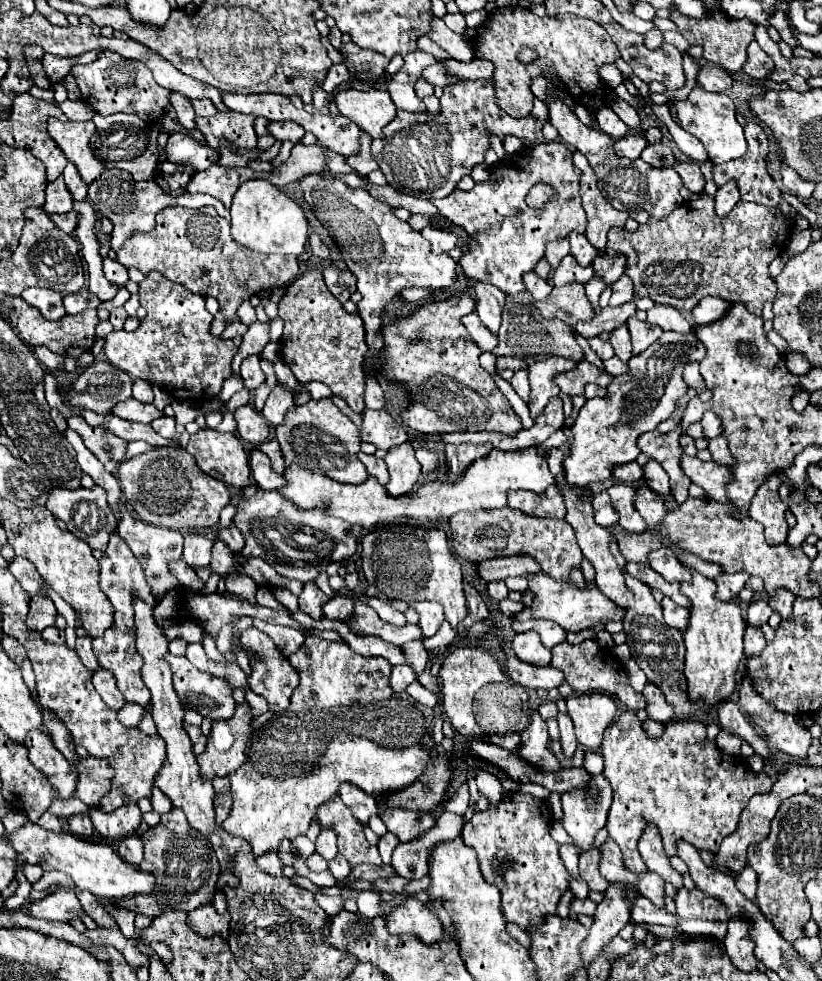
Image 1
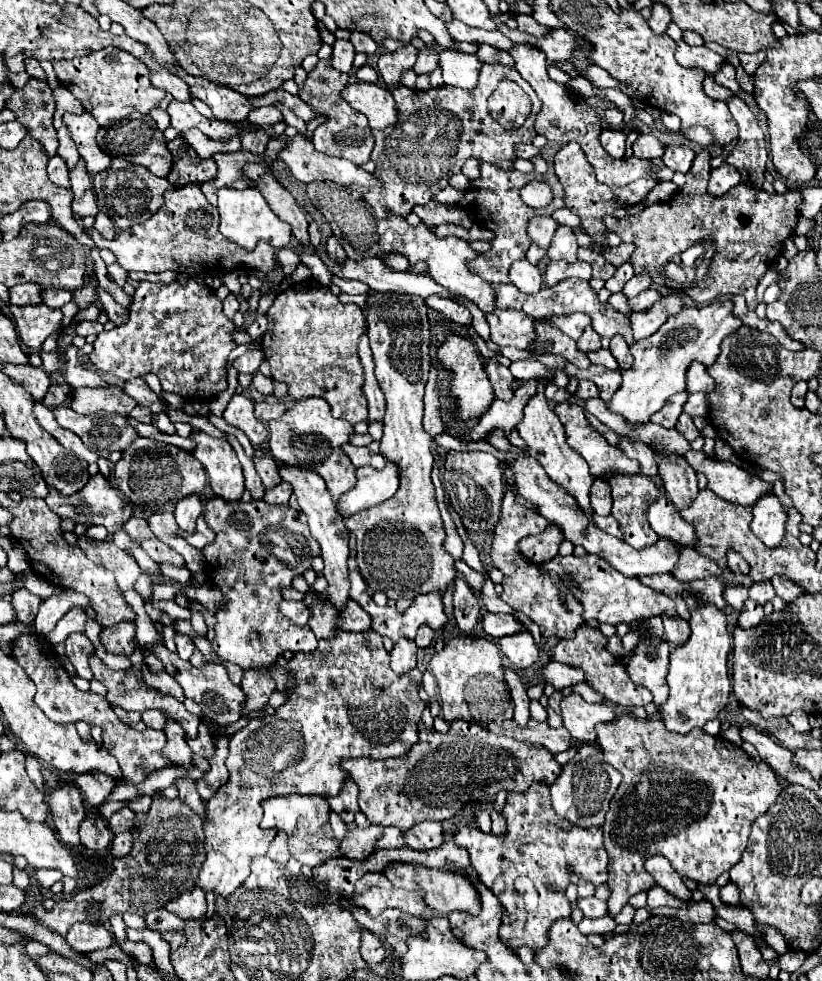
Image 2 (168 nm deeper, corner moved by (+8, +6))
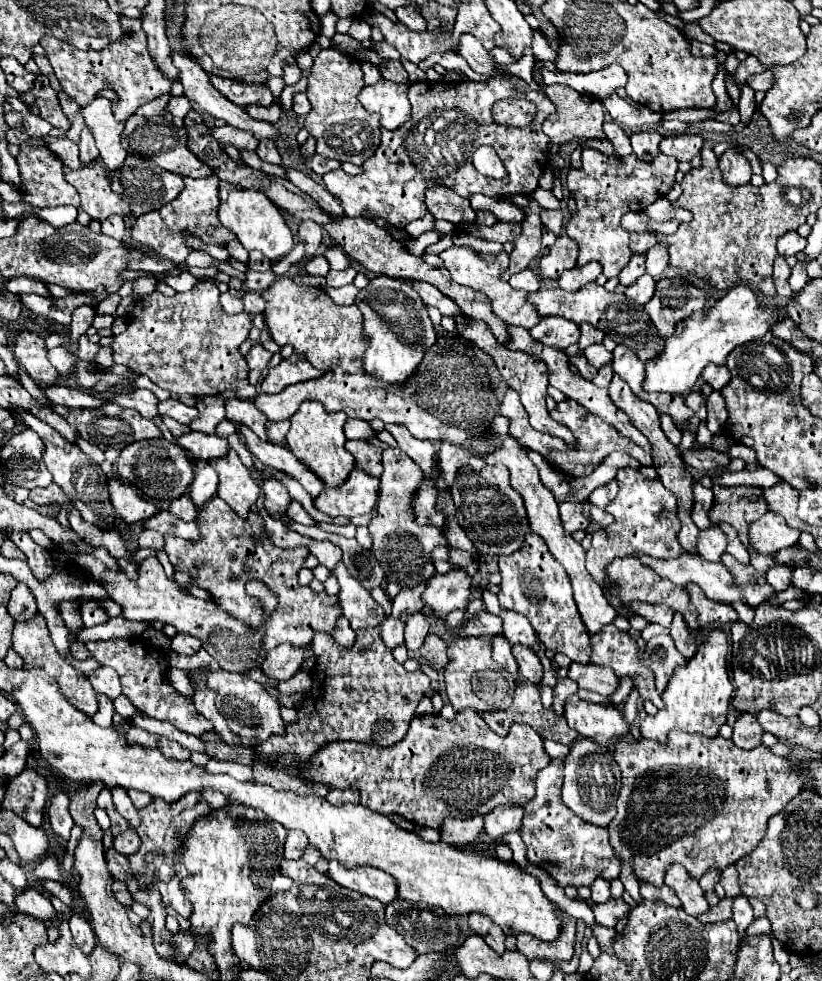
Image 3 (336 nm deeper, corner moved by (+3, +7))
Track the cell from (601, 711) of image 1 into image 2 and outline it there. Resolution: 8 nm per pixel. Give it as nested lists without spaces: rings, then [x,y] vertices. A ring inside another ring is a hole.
[[[572,693],[570,697],[564,697],[560,707],[562,707],[564,727],[570,731],[572,739],[576,739],[578,743],[594,743],[596,741],[594,727],[598,723],[612,723],[616,719],[610,705],[586,703],[576,693]]]

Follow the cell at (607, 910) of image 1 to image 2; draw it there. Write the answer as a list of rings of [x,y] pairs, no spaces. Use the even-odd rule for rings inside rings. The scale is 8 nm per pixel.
[[[624,715],[612,723],[596,727],[598,743],[602,747],[606,763],[624,773],[624,779],[610,803],[604,823],[604,847],[608,851],[608,887],[612,895],[608,899],[610,917],[618,915],[628,899],[640,891],[652,889],[654,877],[644,869],[644,861],[650,855],[664,855],[672,867],[696,883],[712,885],[716,877],[730,871],[742,857],[750,827],[758,815],[764,815],[778,799],[782,791],[780,777],[764,761],[754,761],[744,749],[726,741],[724,737],[708,735],[704,729],[692,729],[688,735],[668,733],[662,721],[646,721]],[[624,755],[626,767],[618,767],[616,759]]]

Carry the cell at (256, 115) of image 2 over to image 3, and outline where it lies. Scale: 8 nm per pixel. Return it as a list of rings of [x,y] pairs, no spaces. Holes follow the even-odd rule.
[[[273,102],[271,106],[247,106],[245,110],[249,112],[251,118],[265,120],[265,122],[277,122],[281,116],[281,106],[277,102]]]

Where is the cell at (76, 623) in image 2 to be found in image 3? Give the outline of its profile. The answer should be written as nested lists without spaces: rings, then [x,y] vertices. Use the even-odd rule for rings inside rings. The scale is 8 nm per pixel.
[[[89,600],[89,602],[85,602],[85,610],[81,612],[83,614],[83,618],[85,618],[85,626],[97,626],[97,624],[101,624],[101,622],[107,622],[107,614],[105,614],[105,610],[97,604],[97,602],[93,602],[93,600]]]

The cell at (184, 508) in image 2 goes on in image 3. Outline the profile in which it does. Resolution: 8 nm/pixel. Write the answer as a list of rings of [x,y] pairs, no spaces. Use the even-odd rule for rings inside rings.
[[[201,464],[197,468],[195,482],[191,484],[191,490],[189,490],[189,496],[197,508],[201,508],[205,502],[209,502],[215,496],[217,480],[219,478],[215,476],[215,470],[211,470],[209,464]]]

